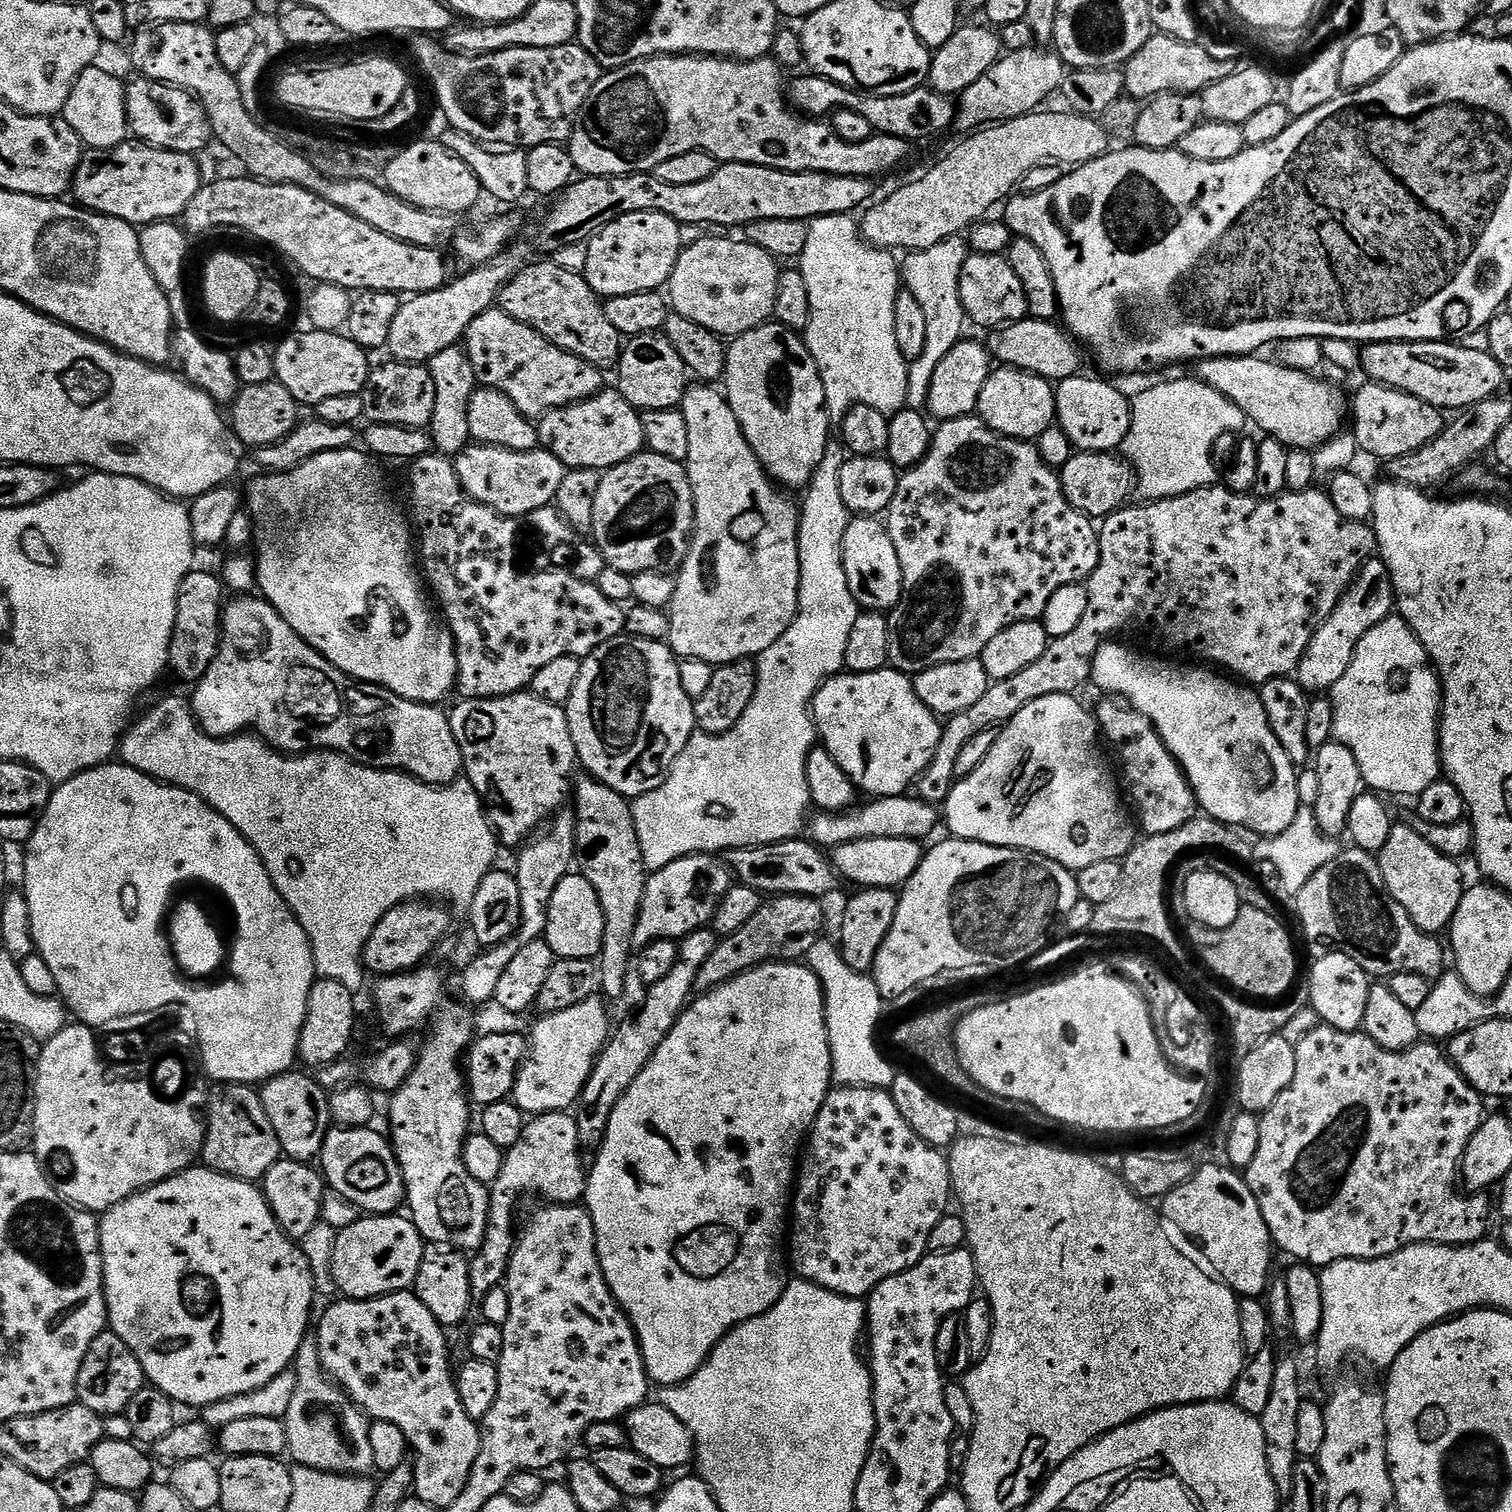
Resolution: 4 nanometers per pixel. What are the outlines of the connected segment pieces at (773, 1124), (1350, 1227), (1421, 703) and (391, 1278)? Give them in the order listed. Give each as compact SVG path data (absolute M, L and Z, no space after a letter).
M773 962L763 964L761 968L751 968L712 991L697 995L677 1018L666 1042L658 1046L646 1070L634 1078L630 1090L626 1090L618 1106L614 1106L604 1143L599 1145L596 1161L590 1164L586 1176L583 1203L596 1227L596 1249L602 1274L636 1332L648 1379L653 1385L671 1386L686 1382L708 1361L717 1344L736 1325L768 1312L780 1301L786 1287L786 1256L780 1253L780 1244L776 1240L786 1236L786 1221L790 1216L802 1145L811 1133L812 1123L816 1121L818 1110L833 1084L832 1055L820 979L803 962Z
M1321 1023L1295 1046L1294 1082L1290 1082L1290 1086L1278 1094L1274 1106L1259 1117L1258 1150L1254 1153L1254 1162L1242 1172L1244 1181L1250 1186L1250 1194L1254 1194L1254 1202L1258 1202L1258 1210L1262 1210L1262 1219L1270 1230L1273 1245L1279 1251L1281 1248L1286 1255L1293 1256L1293 1261L1311 1264L1319 1270L1339 1260L1377 1260L1411 1244L1445 1244L1457 1248L1463 1244L1476 1244L1489 1235L1488 1215L1494 1212L1493 1201L1491 1204L1484 1194L1465 1194L1460 1185L1462 1161L1470 1146L1470 1138L1478 1134L1486 1118L1486 1100L1474 1090L1474 1086L1470 1086L1470 1082L1466 1082L1439 1043L1421 1042L1405 1052L1391 1052L1378 1046L1378 1042L1364 1035L1363 1031L1342 1032Z
M1399 614L1387 616L1374 630L1370 630L1358 642L1350 670L1338 678L1330 693L1335 743L1344 744L1358 758L1358 770L1362 770L1365 785L1377 794L1409 796L1415 798L1426 786L1441 779L1440 767L1440 709L1442 693L1440 677L1436 675L1432 661L1428 659L1422 642L1410 630Z
M365 1215L349 1228L340 1228L334 1242L332 1277L339 1295L349 1300L372 1300L391 1292L407 1292L418 1278L426 1241L407 1215Z

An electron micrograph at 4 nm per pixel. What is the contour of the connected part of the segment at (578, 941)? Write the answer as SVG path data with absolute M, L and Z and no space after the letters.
M569 874L558 882L558 890L554 890L554 898L550 898L550 910L543 939L547 940L550 950L557 958L586 958L596 960L602 946L604 919L602 918L602 902L598 902L598 894L590 882L579 874Z

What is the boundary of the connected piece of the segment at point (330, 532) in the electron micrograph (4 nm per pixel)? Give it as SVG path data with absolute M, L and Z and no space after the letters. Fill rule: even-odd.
M353 446L342 450L330 450L302 462L294 470L275 474L260 474L246 492L246 508L254 521L254 563L258 592L263 599L278 610L282 619L293 628L306 643L329 660L338 670L345 672L354 680L365 684L377 684L407 700L419 704L439 705L457 687L456 682L456 642L443 623L436 624L437 613L426 595L417 561L414 559L414 532L407 515L400 513L398 505L392 501L388 488L384 485L381 465L367 451Z

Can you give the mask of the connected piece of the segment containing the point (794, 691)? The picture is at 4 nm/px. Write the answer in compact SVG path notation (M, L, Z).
M828 443L822 462L818 462L803 493L798 526L798 610L786 634L755 661L756 693L750 706L746 706L746 714L721 736L693 734L682 754L672 763L662 786L631 801L638 846L642 846L644 865L650 870L670 866L670 862L683 856L720 854L729 848L755 848L757 844L794 840L805 831L808 808L812 804L810 786L806 782L806 762L810 750L818 744L816 723L812 720L812 699L831 676L845 671L846 642L850 642L850 630L854 630L854 622L858 622L862 611L854 594L850 594L850 582L846 582L846 566L842 562L842 538L846 538L848 524L854 519L842 498L840 471L845 459L843 443Z

